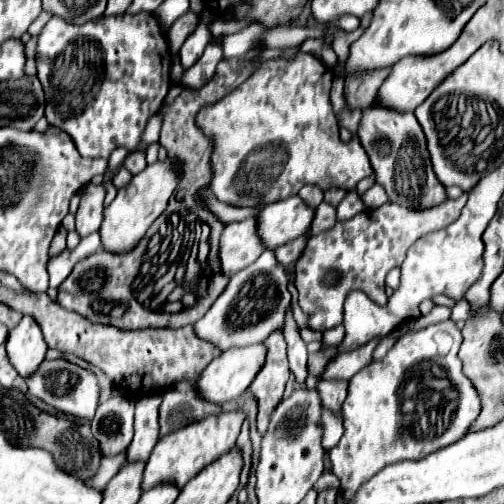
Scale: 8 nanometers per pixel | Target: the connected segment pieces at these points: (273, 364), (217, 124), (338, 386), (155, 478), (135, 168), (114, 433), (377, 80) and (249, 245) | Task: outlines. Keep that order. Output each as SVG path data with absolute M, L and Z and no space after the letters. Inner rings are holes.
M282 331L272 333L262 343L266 347L266 361L260 369L260 373L254 377L252 385L248 387L248 393L252 393L258 401L258 433L264 435L268 427L268 417L276 403L280 403L280 397L284 395L284 385L288 381L290 369L288 369L288 357L286 357L286 341Z
M294 53L292 57L280 57L280 59L270 59L266 63L262 63L240 87L236 87L232 93L228 93L224 99L206 105L204 109L200 109L198 117L196 117L196 125L200 127L200 131L204 135L208 135L208 139L212 141L212 157L210 157L210 167L212 167L212 181L210 181L210 189L216 197L224 197L228 205L234 207L264 207L268 203L276 203L282 201L290 195L296 195L304 185L318 185L322 191L328 189L344 189L344 191L354 191L358 181L368 177L372 173L368 155L364 153L364 147L360 145L360 141L350 141L350 143L342 143L340 135L338 135L338 121L332 109L332 101L330 101L330 87L332 87L332 71L324 65L324 61L320 61L316 55L312 53Z
M320 381L318 391L322 395L322 407L338 413L340 405L346 399L346 381Z
M234 411L234 413L220 413L218 417L206 417L202 421L196 421L192 425L186 425L172 435L162 437L150 459L146 461L144 477L142 477L142 491L152 489L154 485L160 483L176 483L176 487L184 487L192 477L196 477L206 465L228 453L236 445L236 437L240 433L240 427L244 423L244 413Z
M132 151L132 153L128 153L126 159L124 159L124 167L126 167L132 175L140 173L140 171L144 169L144 151Z
M112 397L102 403L92 419L92 435L100 443L102 457L122 453L132 441L134 403L124 397Z
M390 69L382 71L372 71L364 75L348 75L346 77L346 87L344 87L344 101L346 109L368 109L372 101L376 99L376 93L382 85L382 81L388 77Z
M254 217L224 225L224 231L220 235L220 251L218 251L224 275L232 277L240 269L252 265L258 259L258 255L264 251L262 243L254 235L254 229L256 229Z

